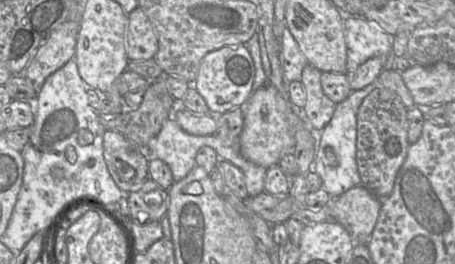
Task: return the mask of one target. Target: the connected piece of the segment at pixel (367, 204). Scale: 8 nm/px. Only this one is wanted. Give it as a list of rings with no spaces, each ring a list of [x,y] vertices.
[[[356,186],[320,210],[299,208],[291,218],[304,226],[319,222],[337,222],[352,236],[356,244],[368,244],[376,226],[382,202],[364,186]]]

